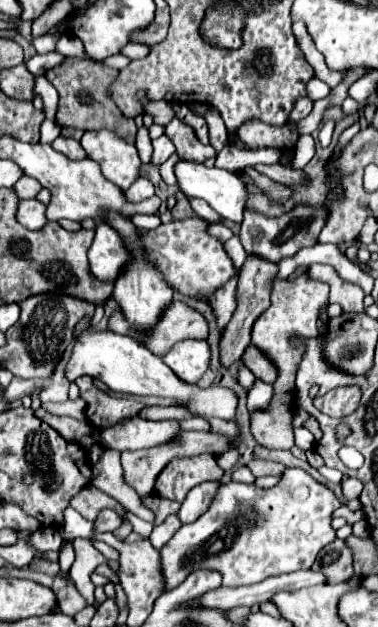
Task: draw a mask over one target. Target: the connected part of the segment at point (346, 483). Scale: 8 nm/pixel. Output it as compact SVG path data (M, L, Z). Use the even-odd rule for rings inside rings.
M343 478L341 480L341 488L343 488L343 496L347 500L359 498L359 494L361 494L361 482L359 480L353 480L353 478Z

